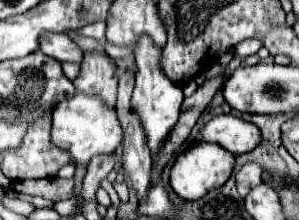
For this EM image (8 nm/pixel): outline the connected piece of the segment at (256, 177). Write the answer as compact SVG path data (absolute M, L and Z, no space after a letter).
M254 162L242 166L242 170L236 174L236 186L238 186L240 196L246 196L252 188L256 188L260 184L262 184L262 170Z

